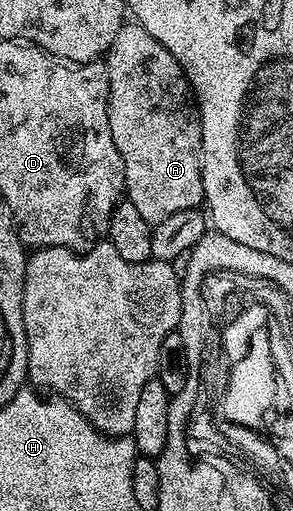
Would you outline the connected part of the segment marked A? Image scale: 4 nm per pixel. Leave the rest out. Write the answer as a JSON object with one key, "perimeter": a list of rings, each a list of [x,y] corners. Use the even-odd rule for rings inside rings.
{"perimeter":[[[125,23],[120,26],[118,35],[114,35],[114,43],[108,48],[106,54],[106,64],[108,66],[108,82],[110,91],[108,92],[108,118],[110,119],[110,135],[114,139],[114,147],[118,147],[118,155],[122,155],[124,164],[124,191],[126,199],[138,207],[138,212],[142,214],[142,219],[146,219],[153,227],[161,221],[170,219],[170,215],[178,215],[178,211],[187,209],[200,209],[204,205],[204,184],[202,183],[202,127],[200,126],[200,111],[196,108],[196,99],[192,91],[192,86],[188,83],[178,59],[150,35],[139,23]]]}

